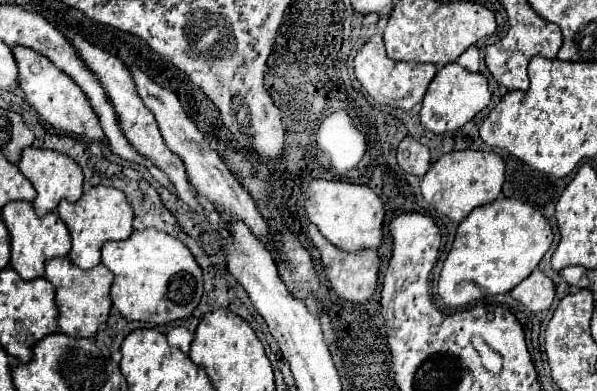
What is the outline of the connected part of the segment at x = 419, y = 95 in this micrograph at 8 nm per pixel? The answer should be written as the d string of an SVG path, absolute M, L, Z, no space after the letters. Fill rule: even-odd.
M373 35L355 55L355 77L361 83L361 87L381 105L389 105L389 107L399 107L403 111L413 109L417 103L421 103L427 85L431 83L431 79L437 73L437 67L431 63L397 63L391 61L385 55L383 49L383 37L381 35Z

